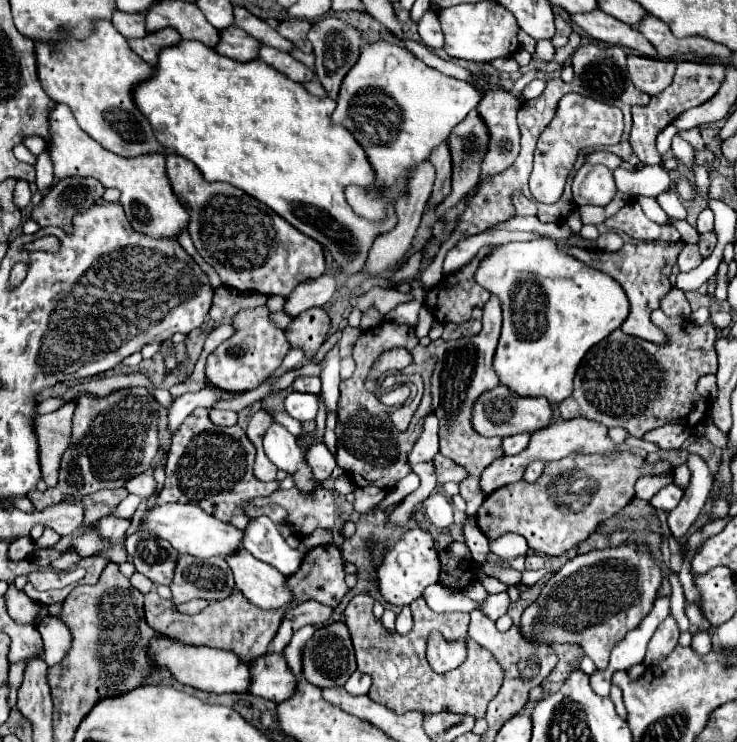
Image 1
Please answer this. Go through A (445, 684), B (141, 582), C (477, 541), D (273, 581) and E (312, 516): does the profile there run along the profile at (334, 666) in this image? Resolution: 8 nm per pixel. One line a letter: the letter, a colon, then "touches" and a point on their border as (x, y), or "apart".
A: touches (352, 645)
B: apart
C: apart
D: apart
E: apart

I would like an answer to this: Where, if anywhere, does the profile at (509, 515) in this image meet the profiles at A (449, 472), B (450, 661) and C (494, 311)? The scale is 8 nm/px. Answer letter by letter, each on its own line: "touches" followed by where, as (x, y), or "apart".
A: apart
B: apart
C: touches (481, 504)

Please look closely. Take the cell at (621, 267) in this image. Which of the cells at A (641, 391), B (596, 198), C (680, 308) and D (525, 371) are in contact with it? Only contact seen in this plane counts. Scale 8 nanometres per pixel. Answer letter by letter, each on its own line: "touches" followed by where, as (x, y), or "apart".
A: touches (645, 338)
B: apart
C: touches (665, 296)
D: touches (610, 276)

